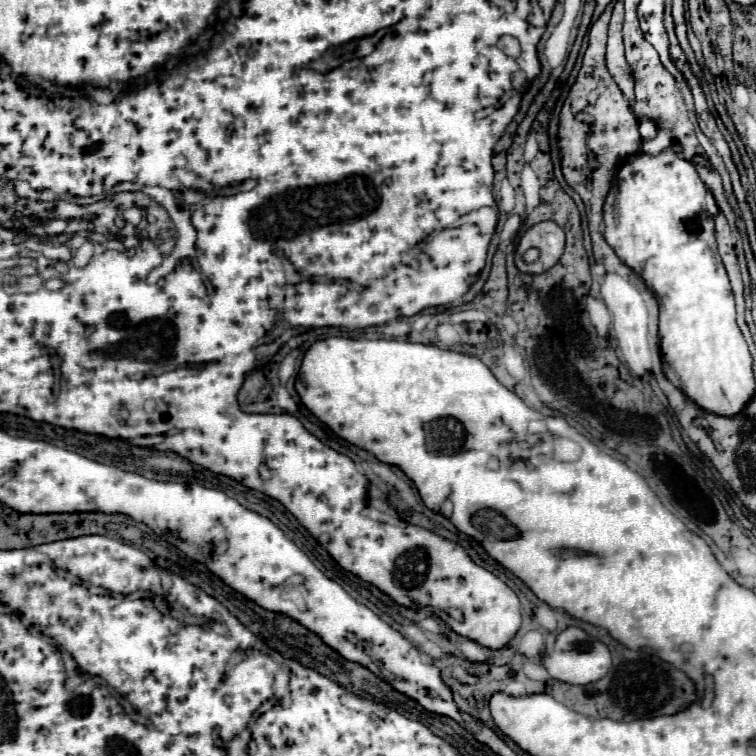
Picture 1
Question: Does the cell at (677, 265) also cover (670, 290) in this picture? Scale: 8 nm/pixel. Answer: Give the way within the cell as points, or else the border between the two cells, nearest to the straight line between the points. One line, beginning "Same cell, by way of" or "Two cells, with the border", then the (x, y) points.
Same cell, by way of (671, 277)

